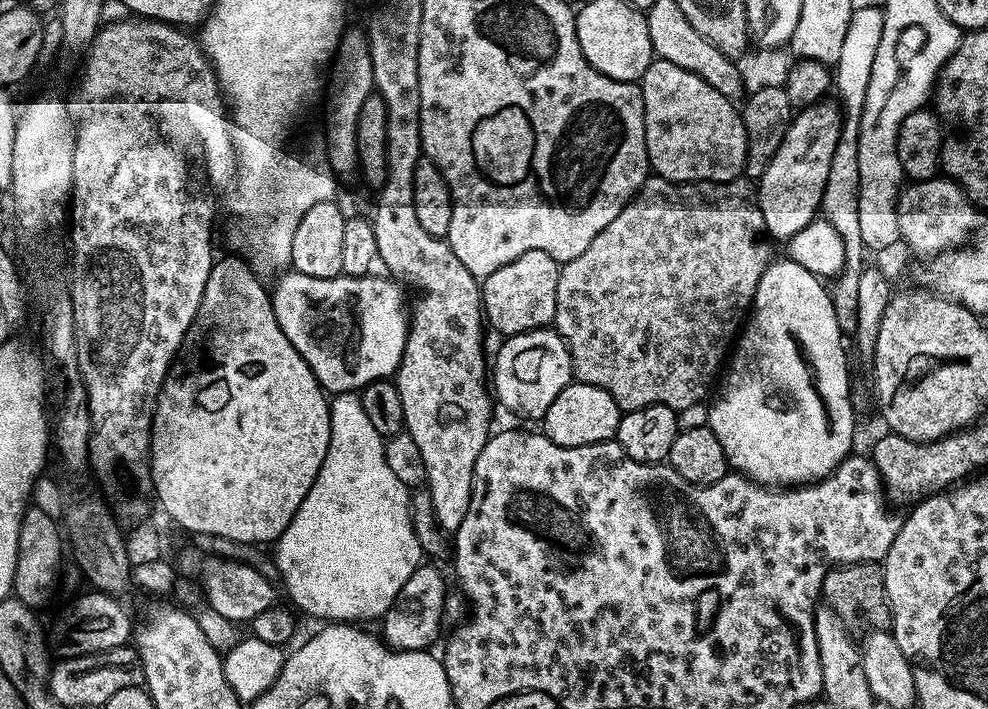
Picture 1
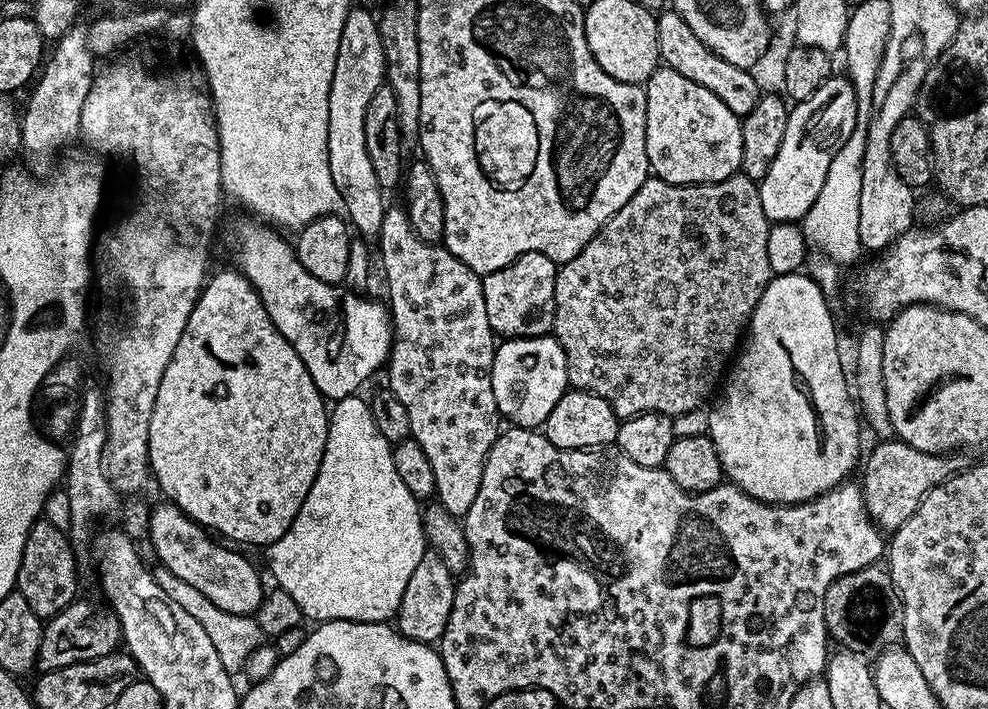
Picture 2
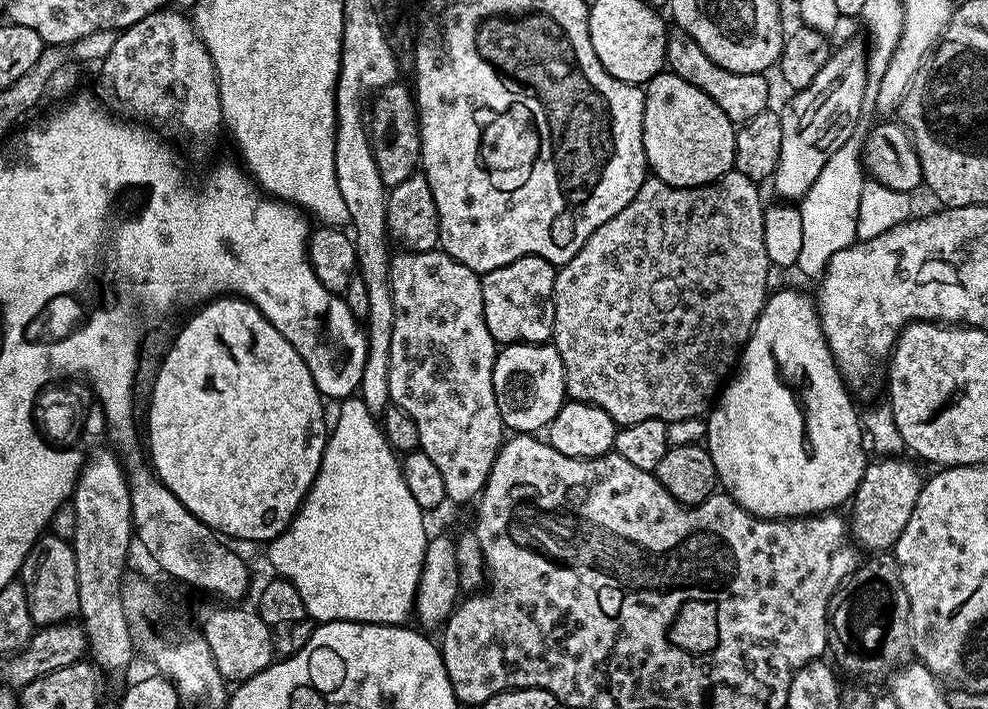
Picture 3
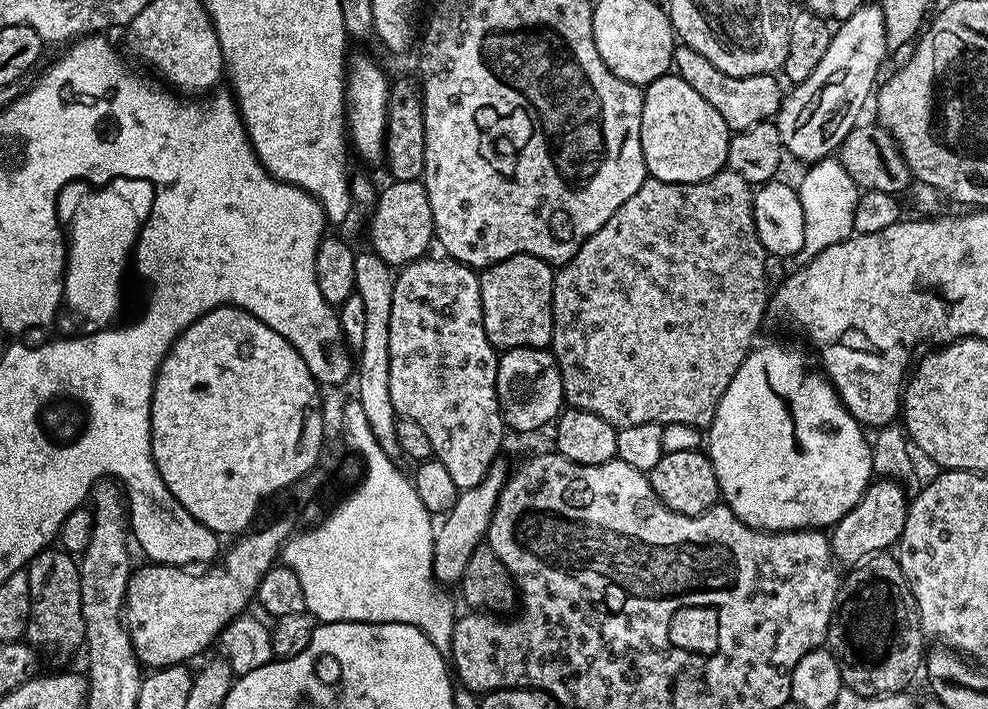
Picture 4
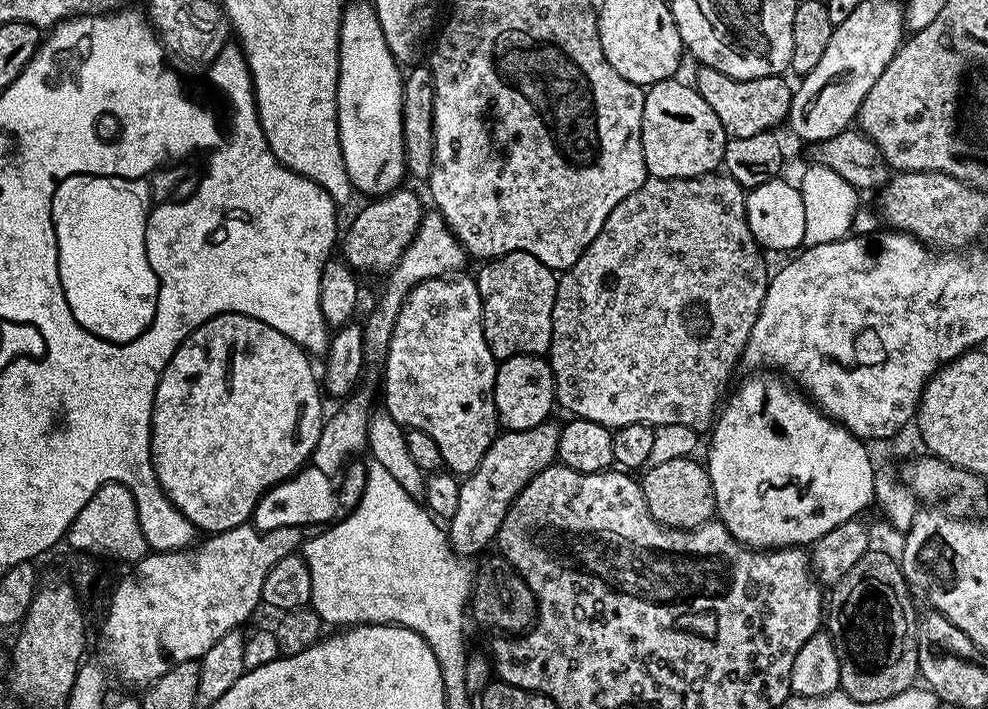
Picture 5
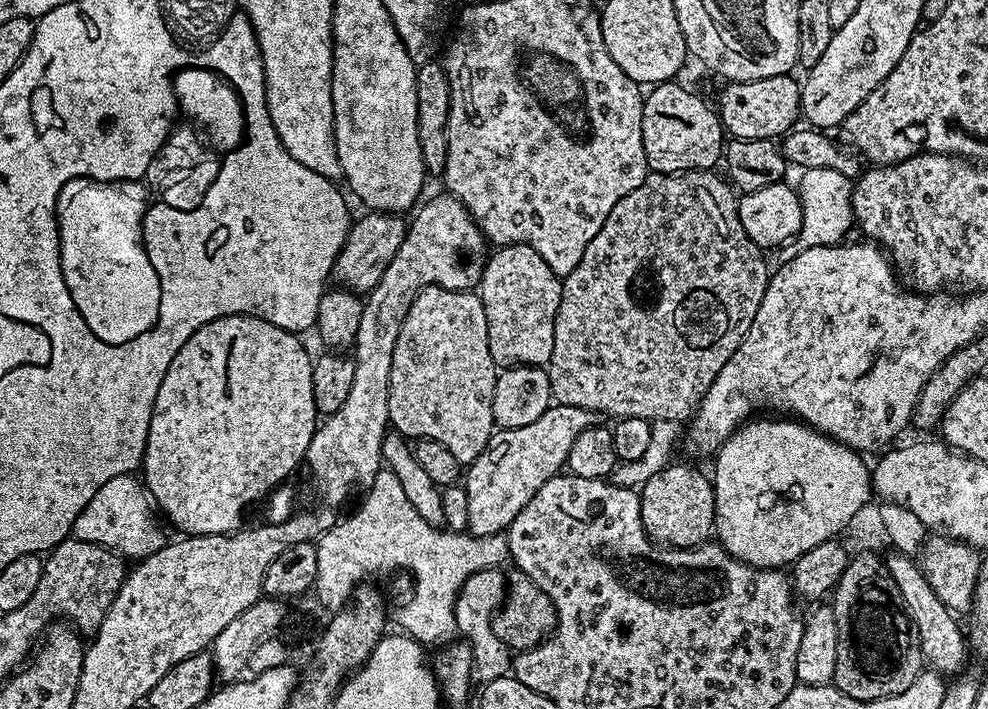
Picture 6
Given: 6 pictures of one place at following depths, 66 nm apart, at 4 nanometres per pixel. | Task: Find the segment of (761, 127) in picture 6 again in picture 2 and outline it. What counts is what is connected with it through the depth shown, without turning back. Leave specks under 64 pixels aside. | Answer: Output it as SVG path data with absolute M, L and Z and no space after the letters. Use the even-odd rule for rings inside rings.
M674 10L661 11L656 16L656 25L658 50L663 67L678 70L682 78L690 78L690 82L706 86L710 94L722 98L722 102L726 102L726 106L730 106L730 110L734 110L734 114L738 117L742 118L750 114L750 110L754 110L754 106L761 98L762 89L749 69L733 66L731 62L726 62L726 58L714 54L714 50L710 50L710 46L706 46L706 42L702 42L702 38L698 38L698 34L690 30L690 26L686 26L686 18L682 18L682 14Z

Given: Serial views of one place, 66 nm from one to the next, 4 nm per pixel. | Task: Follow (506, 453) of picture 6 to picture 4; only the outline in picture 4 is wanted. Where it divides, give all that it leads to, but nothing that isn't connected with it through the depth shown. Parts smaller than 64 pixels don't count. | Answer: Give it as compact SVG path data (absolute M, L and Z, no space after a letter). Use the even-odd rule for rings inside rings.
M503 462L491 464L488 473L478 486L466 488L454 502L454 506L439 521L435 529L436 541L434 542L434 558L432 559L432 574L441 585L459 585L466 570L467 563L474 550L485 543L490 526L490 518L494 514L496 504L500 501L500 491L504 488L504 481L510 475L510 468Z

